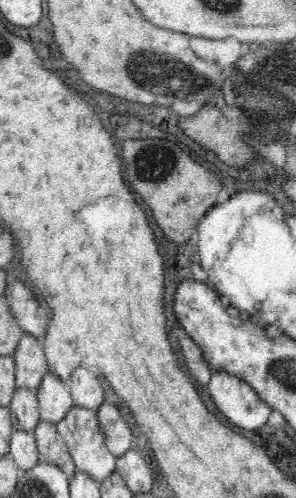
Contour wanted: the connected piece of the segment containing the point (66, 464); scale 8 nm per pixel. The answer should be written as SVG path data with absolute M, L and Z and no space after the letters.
M40 420L33 432L38 447L38 459L55 464L68 475L70 480L76 466L56 425Z

